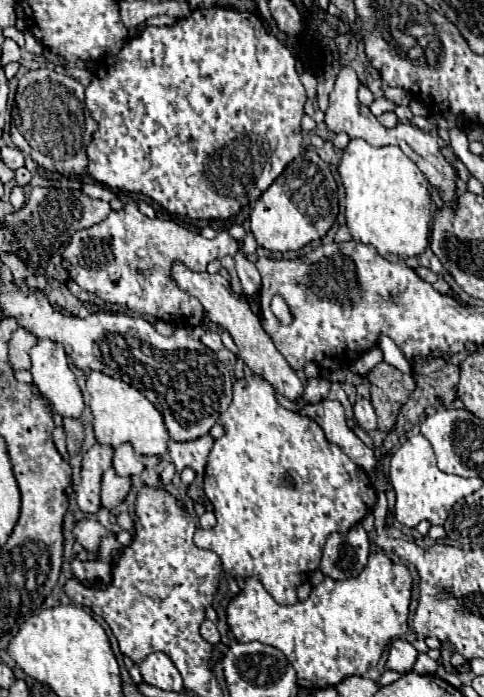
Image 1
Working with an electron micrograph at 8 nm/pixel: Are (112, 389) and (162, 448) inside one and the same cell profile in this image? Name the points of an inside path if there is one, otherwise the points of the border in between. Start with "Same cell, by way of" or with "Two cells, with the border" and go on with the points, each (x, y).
Same cell, by way of (128, 424)

